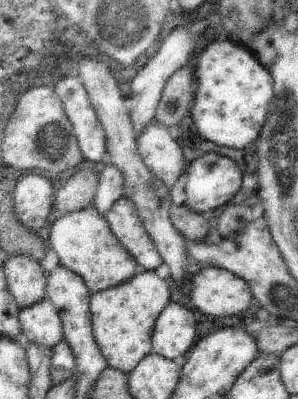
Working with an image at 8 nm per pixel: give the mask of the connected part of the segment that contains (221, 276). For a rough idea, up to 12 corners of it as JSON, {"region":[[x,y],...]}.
{"region":[[204,267],[191,308],[234,317],[255,303],[250,284],[230,270]]}

